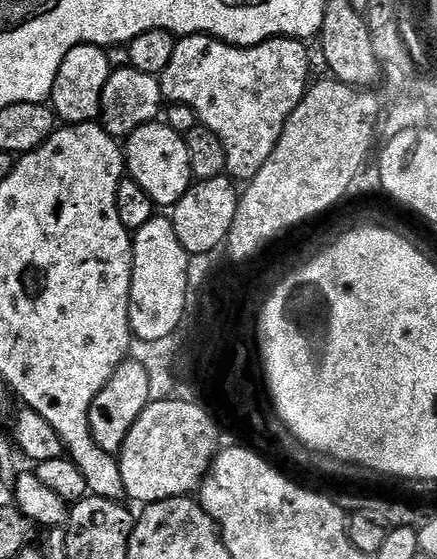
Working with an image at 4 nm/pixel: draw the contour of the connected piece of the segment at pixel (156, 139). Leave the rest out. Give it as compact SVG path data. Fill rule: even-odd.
M154 120L131 132L124 143L123 153L128 177L133 177L138 188L157 206L176 206L194 181L185 139L164 121Z

